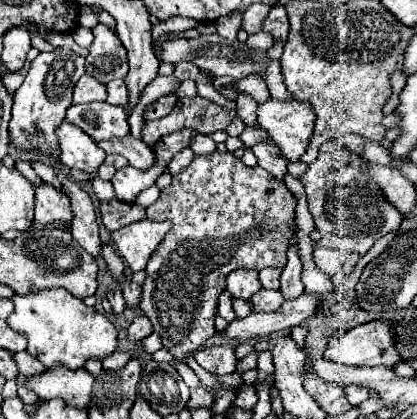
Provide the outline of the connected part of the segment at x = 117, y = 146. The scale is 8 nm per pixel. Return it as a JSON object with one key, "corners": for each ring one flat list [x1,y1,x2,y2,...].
{"corners":[[126,135,126,137,122,137,122,139,98,141,98,147,104,149,106,153,114,151,116,155,126,157,128,163,130,163,132,167,136,167,136,169,148,169,148,167,154,163,154,153,152,153,152,149,150,149,144,141,140,141,140,139,132,137,132,135]]}

